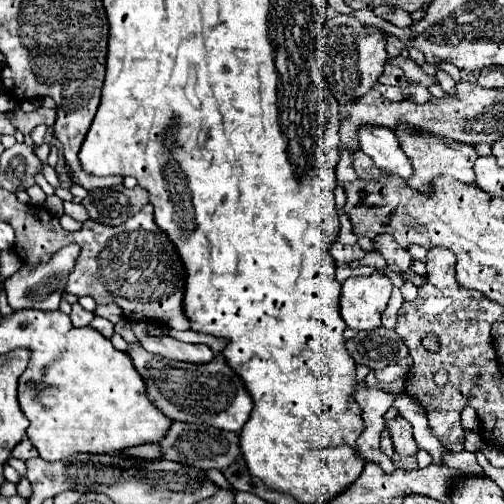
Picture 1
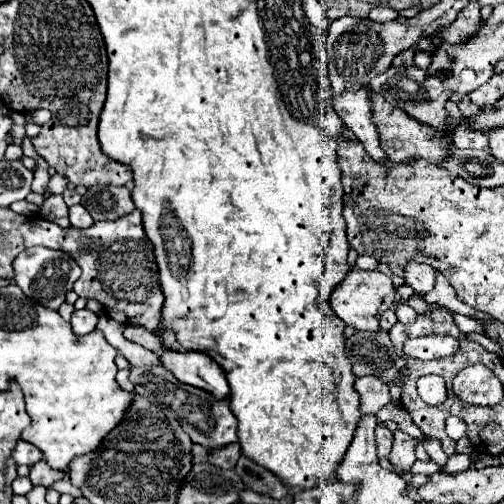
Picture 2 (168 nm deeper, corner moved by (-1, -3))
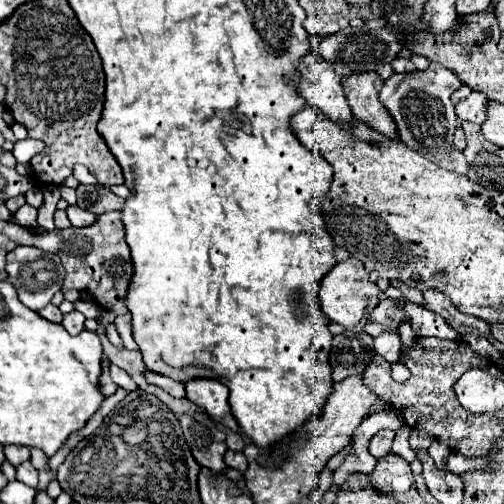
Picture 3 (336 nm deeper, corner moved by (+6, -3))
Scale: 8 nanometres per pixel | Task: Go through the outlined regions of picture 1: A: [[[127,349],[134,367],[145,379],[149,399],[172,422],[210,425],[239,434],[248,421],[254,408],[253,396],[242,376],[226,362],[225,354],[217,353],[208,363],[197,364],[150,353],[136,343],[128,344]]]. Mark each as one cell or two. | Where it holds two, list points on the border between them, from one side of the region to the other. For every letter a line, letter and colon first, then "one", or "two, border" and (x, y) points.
A: one

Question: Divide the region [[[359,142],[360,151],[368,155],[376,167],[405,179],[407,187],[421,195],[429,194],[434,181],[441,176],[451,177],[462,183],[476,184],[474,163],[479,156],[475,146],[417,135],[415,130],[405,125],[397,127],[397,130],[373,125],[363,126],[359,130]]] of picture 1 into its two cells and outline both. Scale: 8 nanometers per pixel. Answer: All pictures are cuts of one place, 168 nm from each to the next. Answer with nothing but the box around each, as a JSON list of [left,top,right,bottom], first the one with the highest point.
[[359,125,414,180],[394,125,478,195]]

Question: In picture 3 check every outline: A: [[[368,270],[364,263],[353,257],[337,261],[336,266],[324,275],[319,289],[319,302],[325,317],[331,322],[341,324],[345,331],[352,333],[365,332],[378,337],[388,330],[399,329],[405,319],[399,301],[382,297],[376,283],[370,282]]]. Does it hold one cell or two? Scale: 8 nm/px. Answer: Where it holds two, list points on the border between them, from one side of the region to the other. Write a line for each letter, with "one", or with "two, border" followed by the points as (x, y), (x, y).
A: two, border (382, 297), (369, 313), (363, 330)

